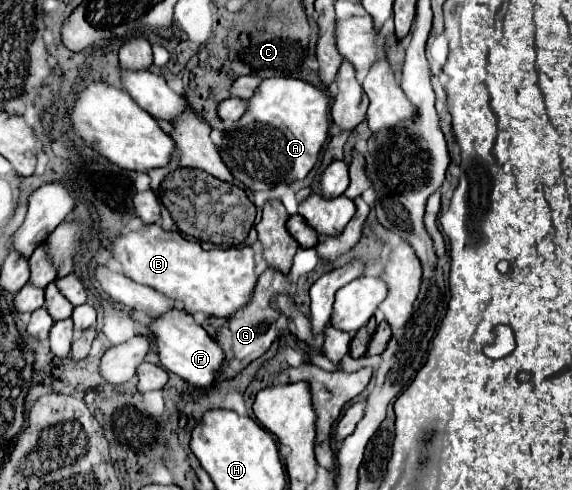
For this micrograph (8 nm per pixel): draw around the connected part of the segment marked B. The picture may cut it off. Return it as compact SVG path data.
M137 192L133 204L137 216L151 226L141 232L121 234L113 240L113 256L121 262L127 278L157 288L165 296L181 302L189 314L205 312L207 316L231 318L247 306L257 282L253 250L249 246L203 250L199 242L187 240L179 232L163 230L161 224L155 224L161 218L161 204L155 192Z

